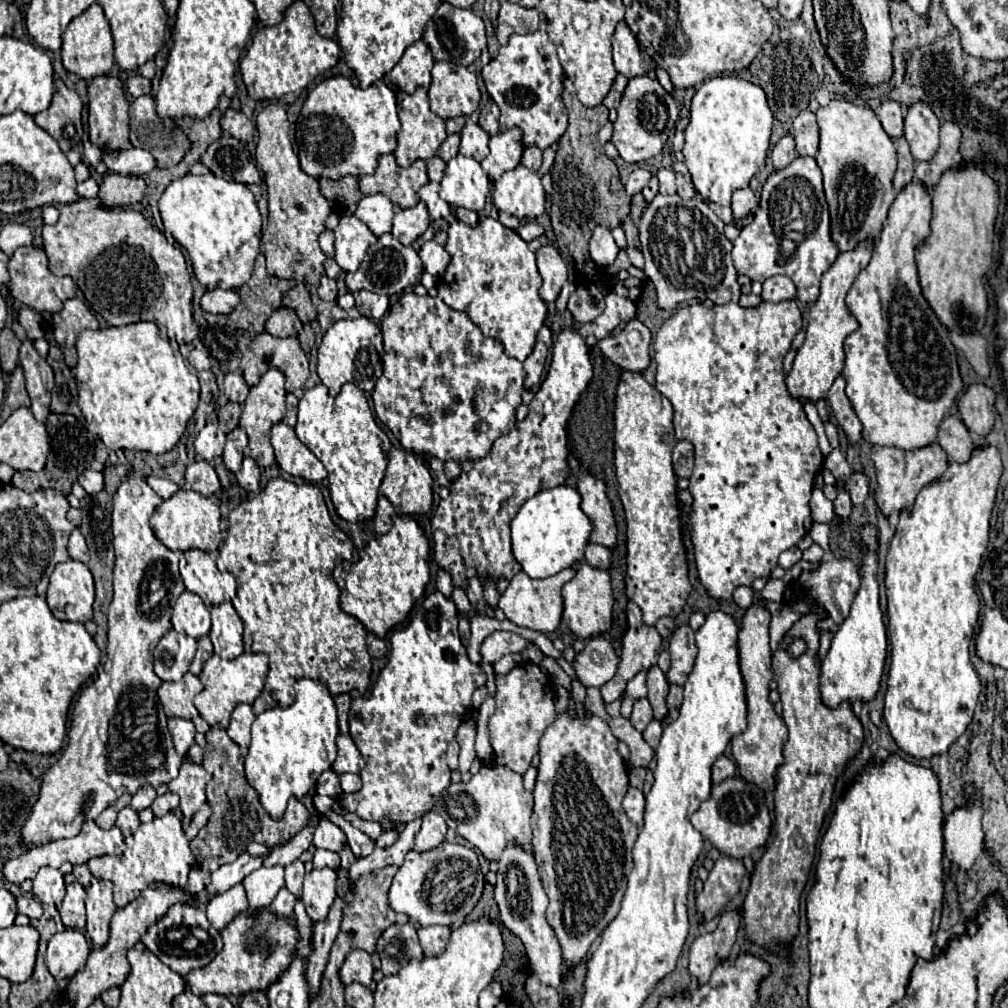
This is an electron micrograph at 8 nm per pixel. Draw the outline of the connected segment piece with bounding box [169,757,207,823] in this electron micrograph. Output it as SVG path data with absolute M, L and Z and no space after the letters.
M185 757L179 777L169 783L169 791L181 797L179 807L185 823L189 823L199 807L205 803L205 775L207 771L201 765L195 765L189 761L189 757Z

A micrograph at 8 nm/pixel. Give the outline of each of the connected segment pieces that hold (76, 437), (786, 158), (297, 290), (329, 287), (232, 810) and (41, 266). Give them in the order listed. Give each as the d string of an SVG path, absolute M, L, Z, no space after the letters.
M51 413L45 421L49 437L51 437L51 453L47 459L47 467L41 473L33 471L17 471L11 479L11 483L27 493L33 493L37 489L55 489L63 495L71 493L71 485L77 481L77 477L91 467L93 453L95 453L95 437L87 431L85 423L81 423L73 415L55 415Z
M785 133L777 145L771 151L771 161L775 169L783 169L785 165L789 165L793 159L797 157L797 149L795 149L795 139L791 133Z
M297 283L295 287L289 289L289 293L285 293L283 305L285 307L291 307L297 313L297 317L301 319L301 323L311 323L317 317L315 305L311 303L309 291L305 289L303 283Z
M323 277L323 279L321 279L319 297L321 297L323 301L335 301L335 299L337 299L337 285L335 285L333 279L329 279L329 277Z
M211 729L207 735L207 747L205 747L205 767L211 767L213 785L215 785L215 799L209 801L213 815L209 817L207 825L197 833L197 837L191 841L191 851L205 871L215 871L225 863L233 863L241 853L247 851L247 845L251 841L263 843L267 847L279 845L283 839L289 843L307 823L309 823L309 811L307 807L297 801L295 797L289 801L285 817L281 821L273 821L257 801L255 789L249 787L243 773L243 759L245 749L241 749L225 729Z
M33 245L19 247L11 259L9 259L9 291L11 295L21 301L23 305L39 311L39 313L59 313L63 309L63 303L67 299L73 299L77 293L77 285L71 277L57 277L47 267L47 255L43 249L37 249Z

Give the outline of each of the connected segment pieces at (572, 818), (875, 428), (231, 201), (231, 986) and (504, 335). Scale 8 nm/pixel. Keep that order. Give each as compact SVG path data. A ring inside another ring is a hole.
M563 713L563 715L557 715L555 723L549 725L539 741L539 757L541 757L541 763L539 763L539 775L537 775L537 785L535 785L535 809L533 809L533 817L531 817L531 825L533 825L533 853L535 853L535 861L537 861L537 867L539 867L539 877L541 877L541 883L543 883L543 889L549 897L549 909L547 909L547 921L549 925L553 925L555 933L557 933L557 939L561 941L561 949L563 949L563 959L565 959L565 967L575 967L595 945L597 937L605 931L605 927L609 925L609 921L613 921L613 917L619 913L619 907L621 907L621 899L625 895L625 889L627 889L627 879L629 879L629 873L633 869L633 857L631 857L631 849L637 841L637 825L633 825L623 807L621 807L621 801L629 789L629 779L627 779L627 767L621 759L621 755L617 753L617 739L615 735L609 731L609 725L597 717L597 715L591 715L591 717L575 717L571 719L569 713Z
M913 179L897 193L881 237L873 249L873 257L857 275L847 295L847 307L857 317L859 329L845 339L845 367L841 375L847 379L847 397L863 423L863 439L873 445L893 445L901 449L929 445L929 441L937 439L937 425L947 417L955 395L963 389L955 347L923 297L917 279L913 253L915 247L929 235L929 219L931 189Z
M209 172L207 175L185 175L173 181L159 199L159 211L165 225L175 241L187 249L197 281L207 289L239 289L253 273L253 263L261 245L262 217L259 215L253 193L247 185L225 181Z
M269 909L257 911L251 917L239 913L223 931L223 949L221 953L205 967L189 971L183 979L195 995L219 993L219 995L243 995L249 991L263 991L267 989L277 977L281 969L289 965L293 959L293 945L297 943L297 927L289 919L277 917L269 913Z
M491 217L479 221L477 227L469 227L461 221L453 223L449 227L449 239L445 249L451 255L451 263L445 275L437 283L439 297L449 307L457 311L465 311L471 317L471 321L481 329L483 335L499 339L509 357L515 357L517 361L525 361L527 355L533 351L537 331L543 327L547 315L545 301L541 301L539 297L541 275L535 265L535 253L529 251L527 243L517 235L517 231L503 227L497 219Z

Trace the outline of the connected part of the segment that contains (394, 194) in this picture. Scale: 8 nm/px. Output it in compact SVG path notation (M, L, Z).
M383 155L379 159L379 167L373 175L359 177L361 193L363 195L373 195L373 193L383 193L385 197L391 199L393 205L407 209L415 207L419 203L419 187L427 183L427 167L425 161L415 161L411 167L403 169L397 165L395 157Z

